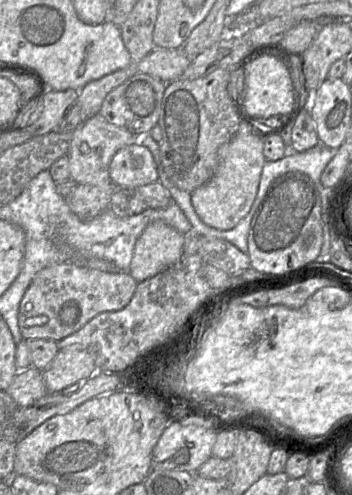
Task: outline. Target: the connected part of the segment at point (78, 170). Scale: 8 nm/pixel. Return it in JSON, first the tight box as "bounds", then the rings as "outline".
{"bounds":[67,114,136,185],"outline":[[[99,114],[87,119],[72,132],[72,140],[67,156],[70,179],[78,184],[108,185],[111,182],[109,167],[115,153],[136,143],[136,135],[123,127],[109,123]]]}

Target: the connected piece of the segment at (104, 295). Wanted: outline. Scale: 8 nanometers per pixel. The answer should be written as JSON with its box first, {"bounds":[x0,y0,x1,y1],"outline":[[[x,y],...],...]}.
{"bounds":[18,256,137,341],"outline":[[[77,256],[71,261],[49,265],[35,275],[20,302],[18,324],[22,337],[60,341],[98,314],[126,307],[137,284],[128,271],[111,273],[88,268]]]}

